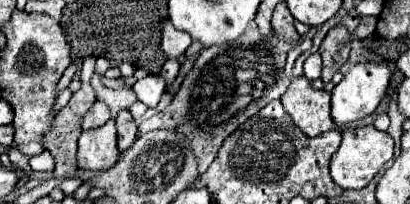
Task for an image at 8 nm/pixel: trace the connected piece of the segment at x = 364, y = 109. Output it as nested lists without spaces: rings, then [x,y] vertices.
[[[357,62],[351,66],[351,70],[343,76],[343,80],[333,88],[333,100],[331,100],[331,118],[335,126],[341,126],[345,122],[353,122],[359,118],[365,118],[375,112],[379,102],[383,100],[391,78],[391,62]]]

